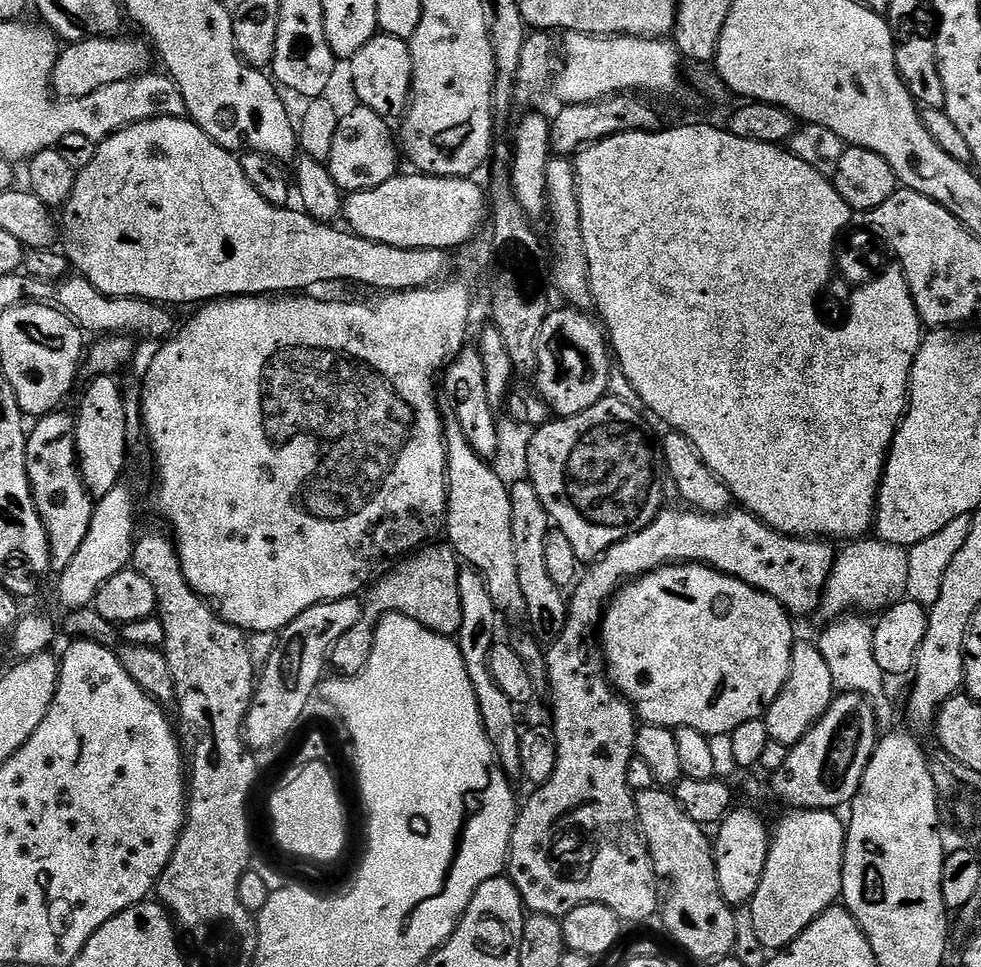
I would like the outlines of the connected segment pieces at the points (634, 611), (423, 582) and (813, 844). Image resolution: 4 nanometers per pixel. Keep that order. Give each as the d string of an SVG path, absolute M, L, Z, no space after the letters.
M665 564L653 572L645 572L639 578L632 578L608 601L604 610L604 619L600 621L598 639L606 661L606 671L612 687L632 706L632 711L644 724L653 724L659 728L693 728L703 736L726 736L731 734L742 722L750 722L763 717L774 698L782 690L790 674L792 645L798 636L792 633L793 617L774 598L770 598L757 588L751 588L738 578L709 568L707 564Z
M444 542L429 543L415 554L401 559L395 566L389 567L383 575L373 580L363 593L362 622L350 626L350 630L346 630L346 634L342 634L338 642L334 642L330 657L331 671L336 671L333 673L340 678L362 674L372 653L376 623L389 612L414 618L414 622L426 626L426 630L455 637L460 630L458 574L461 567L456 551Z
M822 808L807 810L792 810L777 822L770 836L768 857L762 878L758 882L758 890L754 894L750 911L752 911L752 932L756 940L764 948L771 950L787 949L793 944L823 912L833 907L842 896L842 866L844 865L844 841L846 839L846 824L839 820L837 813Z

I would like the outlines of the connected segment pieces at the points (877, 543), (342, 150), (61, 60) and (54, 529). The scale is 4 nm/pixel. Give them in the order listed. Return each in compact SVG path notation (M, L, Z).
M860 538L845 548L837 555L824 588L823 611L826 610L830 616L839 615L843 610L880 612L907 595L909 556L905 547L890 545L879 538Z
M355 106L341 115L338 131L334 134L334 146L330 149L327 166L334 182L345 193L370 190L374 186L382 186L382 182L397 175L396 152L398 156L398 140L388 129L389 121L374 110L363 106Z
M91 36L88 40L78 40L69 43L56 58L56 65L52 71L52 91L61 100L77 100L86 94L94 94L114 82L131 80L141 74L147 73L154 61L154 52L143 39L120 40L110 36Z
M57 410L55 412L49 412L47 416L39 417L35 421L36 424L31 425L30 431L27 433L28 441L26 442L26 470L28 471L28 477L30 478L30 486L32 487L32 493L34 494L34 502L38 506L38 514L42 518L42 522L46 526L46 534L48 535L48 542L50 544L50 554L52 555L52 568L57 573L62 570L66 570L66 566L70 566L71 560L74 558L74 554L78 554L78 549L82 547L82 542L86 542L86 534L90 530L90 522L92 521L92 509L94 507L94 498L86 490L84 485L84 479L80 473L80 461L76 459L76 417L69 414L67 416L64 410Z

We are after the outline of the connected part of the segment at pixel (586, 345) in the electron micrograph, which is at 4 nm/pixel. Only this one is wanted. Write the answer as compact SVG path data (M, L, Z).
M560 306L557 312L549 311L546 322L542 322L542 334L538 334L535 391L560 418L590 410L608 391L608 379L614 367L610 341L605 329L588 315L578 308Z

